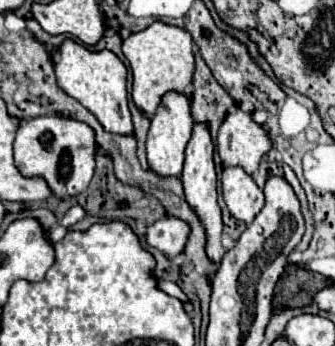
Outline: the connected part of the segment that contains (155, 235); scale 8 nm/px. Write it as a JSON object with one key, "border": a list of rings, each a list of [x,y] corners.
{"border":[[[161,218],[153,226],[147,228],[147,244],[161,250],[169,260],[175,260],[177,254],[185,248],[185,238],[189,234],[189,226],[185,222],[177,222],[177,218]]]}

